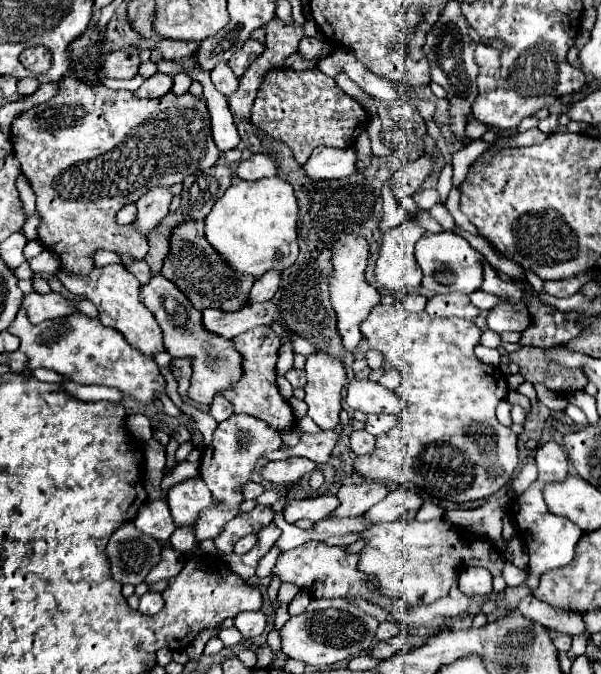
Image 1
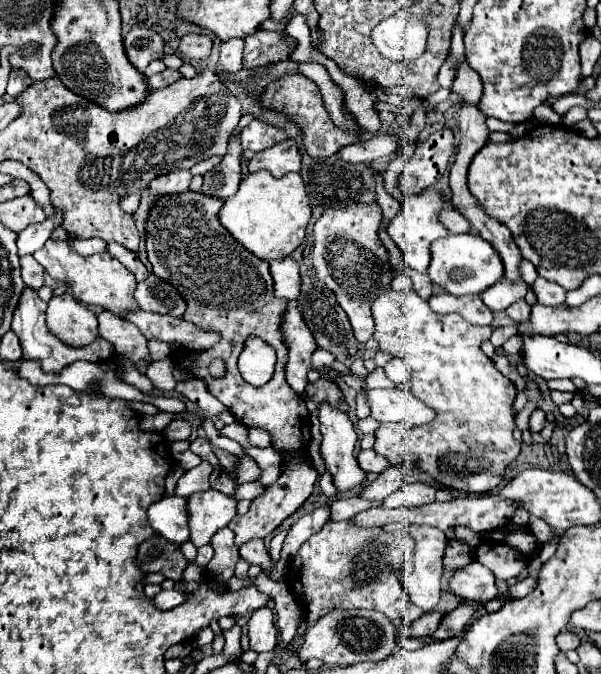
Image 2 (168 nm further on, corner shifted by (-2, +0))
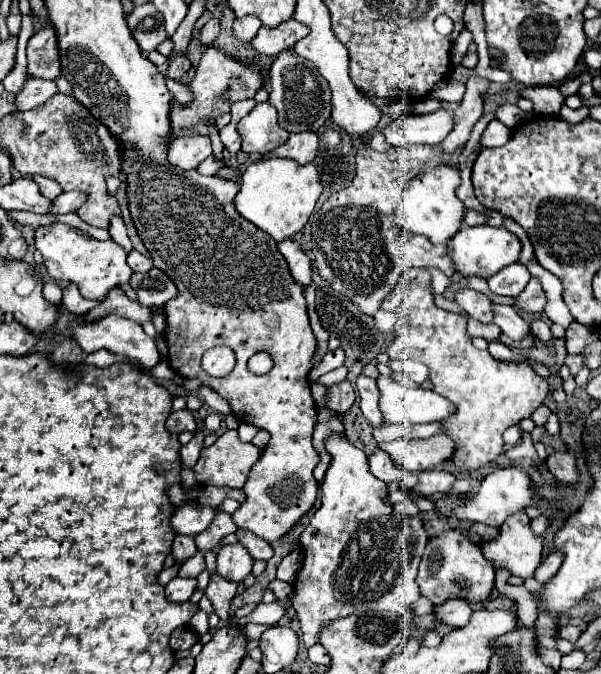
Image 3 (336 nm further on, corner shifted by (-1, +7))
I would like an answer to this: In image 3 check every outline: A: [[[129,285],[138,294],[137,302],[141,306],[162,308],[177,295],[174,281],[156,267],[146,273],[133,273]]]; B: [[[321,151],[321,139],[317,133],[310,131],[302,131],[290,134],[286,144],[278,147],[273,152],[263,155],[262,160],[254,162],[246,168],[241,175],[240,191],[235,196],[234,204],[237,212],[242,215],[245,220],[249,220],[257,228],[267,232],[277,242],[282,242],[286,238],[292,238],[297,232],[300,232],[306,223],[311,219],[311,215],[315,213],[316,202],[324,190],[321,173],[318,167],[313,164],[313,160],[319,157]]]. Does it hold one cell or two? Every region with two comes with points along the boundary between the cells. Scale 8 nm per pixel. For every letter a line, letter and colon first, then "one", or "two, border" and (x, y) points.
A: one
B: two, border (262, 158), (280, 156), (295, 159), (300, 163), (312, 163)

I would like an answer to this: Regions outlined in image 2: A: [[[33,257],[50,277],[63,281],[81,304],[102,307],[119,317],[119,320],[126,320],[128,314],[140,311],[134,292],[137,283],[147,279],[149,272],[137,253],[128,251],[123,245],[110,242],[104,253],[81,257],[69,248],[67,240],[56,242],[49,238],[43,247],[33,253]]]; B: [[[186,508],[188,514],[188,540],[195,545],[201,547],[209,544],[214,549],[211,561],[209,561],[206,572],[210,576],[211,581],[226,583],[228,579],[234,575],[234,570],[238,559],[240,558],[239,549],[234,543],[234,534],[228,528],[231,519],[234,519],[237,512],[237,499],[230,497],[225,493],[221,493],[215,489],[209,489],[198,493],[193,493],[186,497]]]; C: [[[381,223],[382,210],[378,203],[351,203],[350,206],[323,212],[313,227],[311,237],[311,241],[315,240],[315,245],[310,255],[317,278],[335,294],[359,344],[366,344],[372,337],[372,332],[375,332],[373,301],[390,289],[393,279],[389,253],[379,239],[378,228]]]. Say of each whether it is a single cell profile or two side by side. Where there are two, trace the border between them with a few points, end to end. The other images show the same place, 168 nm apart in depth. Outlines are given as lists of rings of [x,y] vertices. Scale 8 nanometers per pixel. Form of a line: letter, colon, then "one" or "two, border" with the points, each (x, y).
A: two, border (107, 250), (130, 271), (137, 282)
B: two, border (227, 527), (221, 527), (210, 538), (208, 543)
C: one

